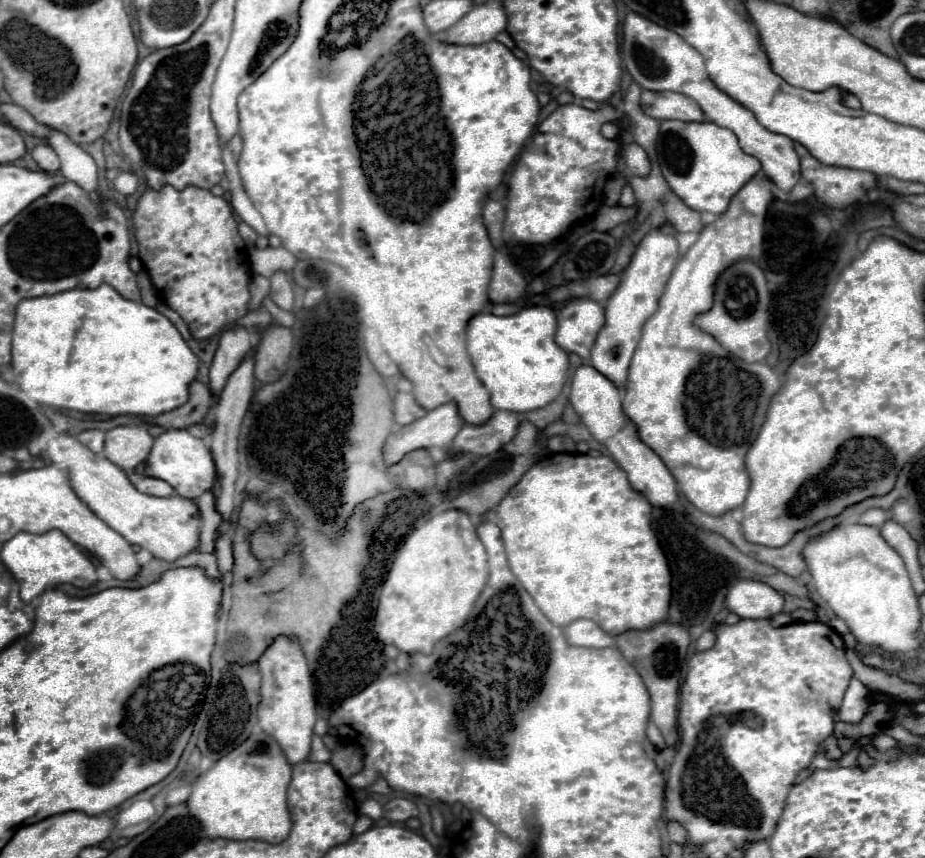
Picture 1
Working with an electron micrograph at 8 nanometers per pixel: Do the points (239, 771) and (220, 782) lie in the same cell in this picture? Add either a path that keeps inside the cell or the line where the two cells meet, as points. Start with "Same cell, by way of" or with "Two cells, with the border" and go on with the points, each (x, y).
Same cell, by way of (229, 778)

